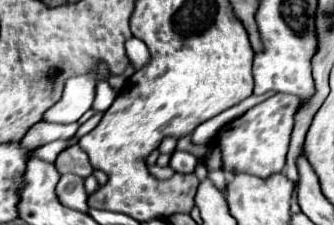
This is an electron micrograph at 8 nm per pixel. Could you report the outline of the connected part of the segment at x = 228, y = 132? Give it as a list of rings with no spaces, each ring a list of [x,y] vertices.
[[[275,94],[261,104],[247,110],[243,116],[229,122],[217,136],[217,144],[223,152],[223,168],[229,172],[249,172],[267,178],[285,168],[285,156],[289,150],[289,136],[299,110],[299,98],[291,94]]]

